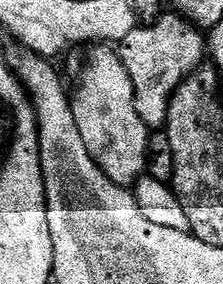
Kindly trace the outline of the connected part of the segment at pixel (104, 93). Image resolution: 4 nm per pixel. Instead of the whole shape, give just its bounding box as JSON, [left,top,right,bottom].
[71,47,150,187]

